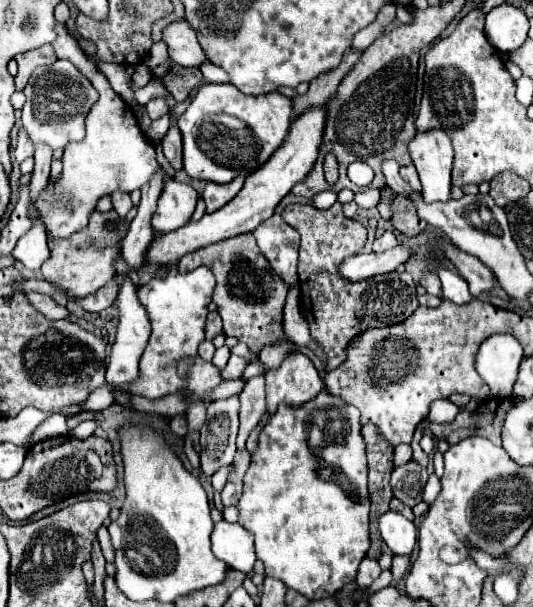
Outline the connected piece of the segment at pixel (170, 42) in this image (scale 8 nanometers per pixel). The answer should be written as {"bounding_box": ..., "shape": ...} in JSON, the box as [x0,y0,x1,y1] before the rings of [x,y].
{"bounding_box":[163,20,205,66],"shape":[[[185,20],[173,22],[163,28],[163,42],[169,48],[169,58],[177,66],[199,66],[205,60],[205,52],[201,50],[197,36],[189,28]]]}

